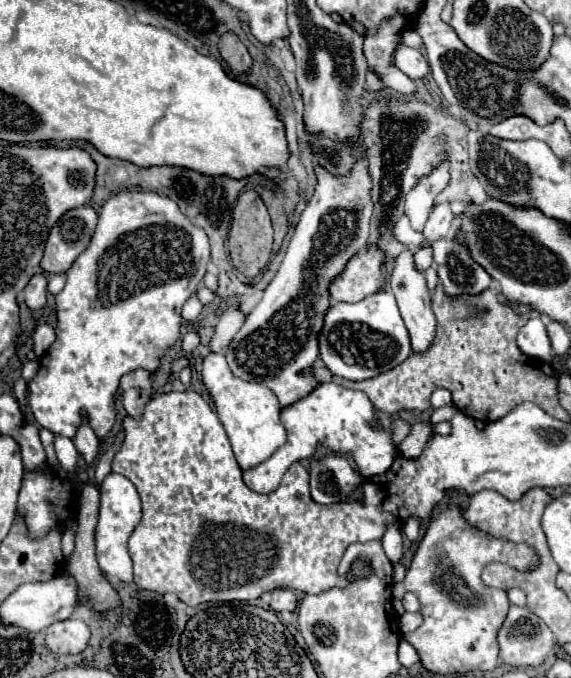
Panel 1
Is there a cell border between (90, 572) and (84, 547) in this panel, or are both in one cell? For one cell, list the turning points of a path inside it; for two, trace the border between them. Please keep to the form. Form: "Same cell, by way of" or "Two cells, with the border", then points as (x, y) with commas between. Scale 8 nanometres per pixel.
Same cell, by way of (85, 560)

